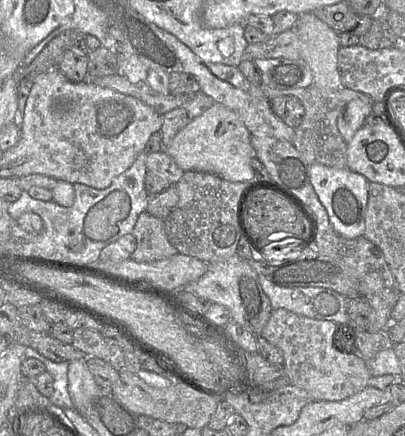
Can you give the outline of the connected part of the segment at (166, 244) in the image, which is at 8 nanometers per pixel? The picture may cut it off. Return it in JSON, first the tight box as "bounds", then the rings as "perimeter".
{"bounds":[130,211,178,262],"perimeter":[[[147,211],[139,215],[132,234],[137,244],[130,258],[136,262],[159,261],[178,253],[167,238],[164,220]]]}

